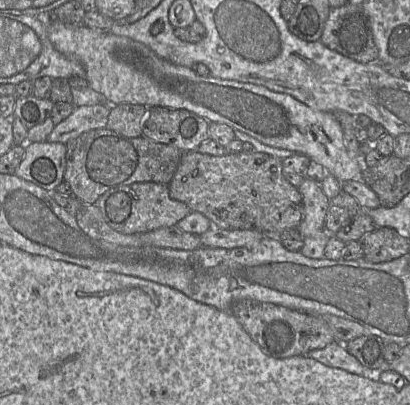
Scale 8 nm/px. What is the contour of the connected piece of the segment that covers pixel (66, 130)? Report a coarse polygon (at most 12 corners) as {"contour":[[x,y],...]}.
{"contour":[[107,103],[75,107],[45,141],[66,144],[105,128]]}

